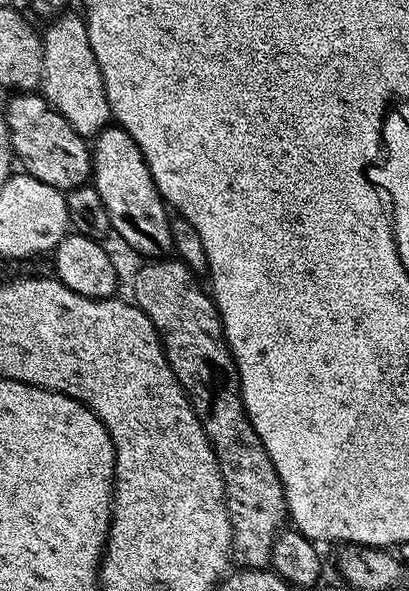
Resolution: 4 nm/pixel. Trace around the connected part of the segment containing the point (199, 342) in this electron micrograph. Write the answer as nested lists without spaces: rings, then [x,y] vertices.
[[[152,258],[144,262],[138,270],[134,283],[134,302],[154,322],[154,330],[164,341],[164,353],[176,375],[176,381],[184,387],[192,401],[192,409],[216,455],[226,490],[226,506],[232,523],[232,550],[237,565],[245,568],[268,568],[272,562],[272,547],[276,535],[285,527],[289,519],[288,503],[284,497],[284,487],[278,478],[278,470],[262,446],[262,438],[254,430],[244,409],[244,399],[240,397],[240,375],[236,360],[224,336],[224,324],[220,312],[212,299],[209,289],[202,285],[201,277],[195,276],[178,258]]]

